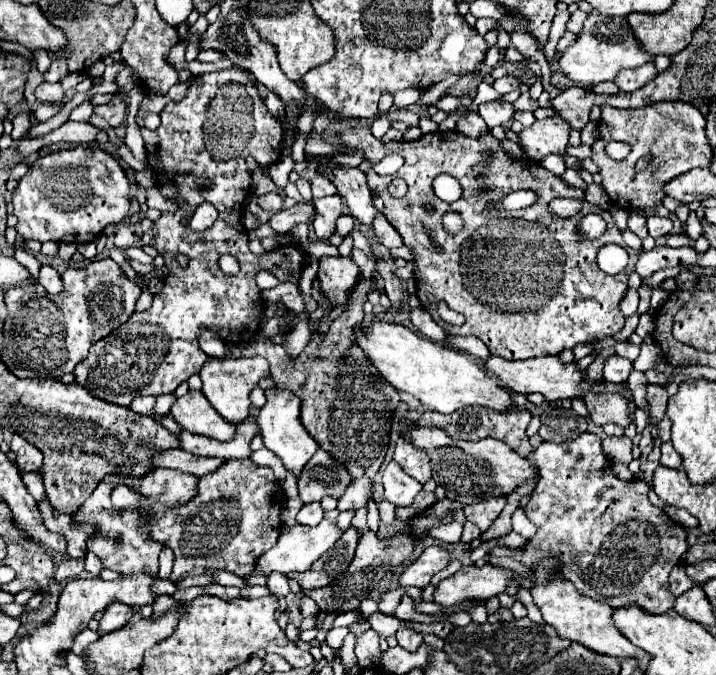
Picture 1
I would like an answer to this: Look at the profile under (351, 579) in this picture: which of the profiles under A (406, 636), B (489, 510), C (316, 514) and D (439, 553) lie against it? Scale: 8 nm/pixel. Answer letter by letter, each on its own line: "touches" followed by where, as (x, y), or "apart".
A: apart
B: touches (464, 514)
C: apart
D: touches (409, 564)

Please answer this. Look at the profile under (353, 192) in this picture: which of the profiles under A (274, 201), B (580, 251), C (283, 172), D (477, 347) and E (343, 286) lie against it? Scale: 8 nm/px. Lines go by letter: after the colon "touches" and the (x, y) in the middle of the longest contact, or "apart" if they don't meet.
A: apart
B: touches (367, 184)
C: apart
D: apart
E: apart

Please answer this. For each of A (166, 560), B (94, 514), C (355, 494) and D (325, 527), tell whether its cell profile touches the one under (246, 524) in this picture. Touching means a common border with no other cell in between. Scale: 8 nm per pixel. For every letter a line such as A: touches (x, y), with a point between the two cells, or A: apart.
A: touches (173, 558)
B: touches (118, 507)
C: apart
D: touches (264, 553)

